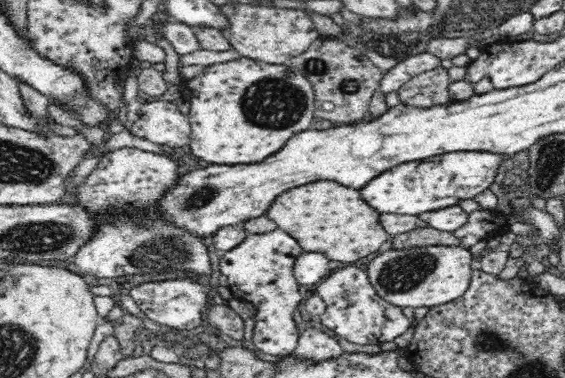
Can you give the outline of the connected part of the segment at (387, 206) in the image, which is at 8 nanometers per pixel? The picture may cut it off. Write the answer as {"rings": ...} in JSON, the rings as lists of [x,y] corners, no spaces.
{"rings":[[[465,151],[465,152],[452,152],[452,153],[443,153],[442,155],[430,156],[428,159],[424,158],[418,161],[409,161],[408,163],[401,163],[400,165],[390,168],[388,171],[374,177],[374,180],[370,181],[370,185],[360,188],[360,195],[362,195],[362,201],[366,201],[372,209],[376,209],[378,213],[394,213],[396,215],[414,215],[417,216],[419,213],[424,212],[433,212],[437,209],[445,208],[446,206],[456,205],[457,202],[461,199],[473,199],[474,196],[477,196],[482,191],[489,189],[493,183],[495,183],[496,173],[504,161],[504,156],[508,156],[502,153],[492,153],[485,151]]]}

